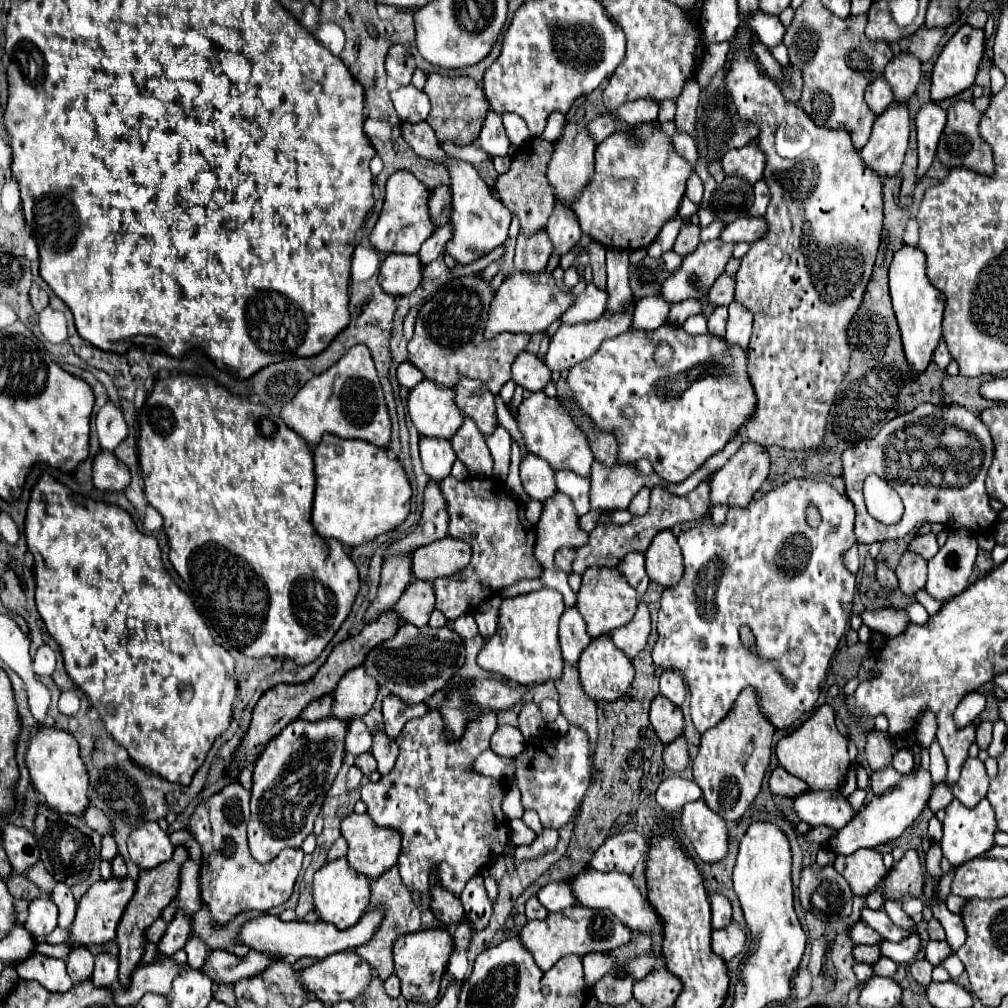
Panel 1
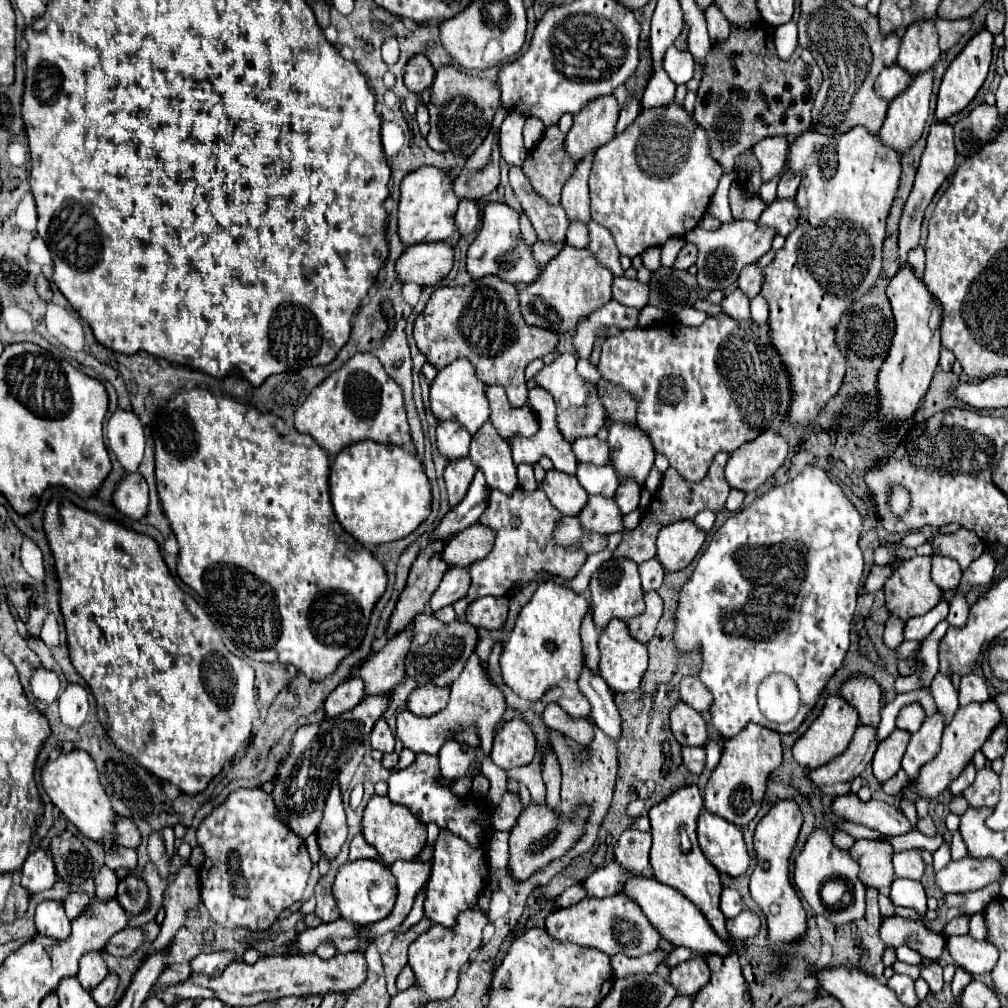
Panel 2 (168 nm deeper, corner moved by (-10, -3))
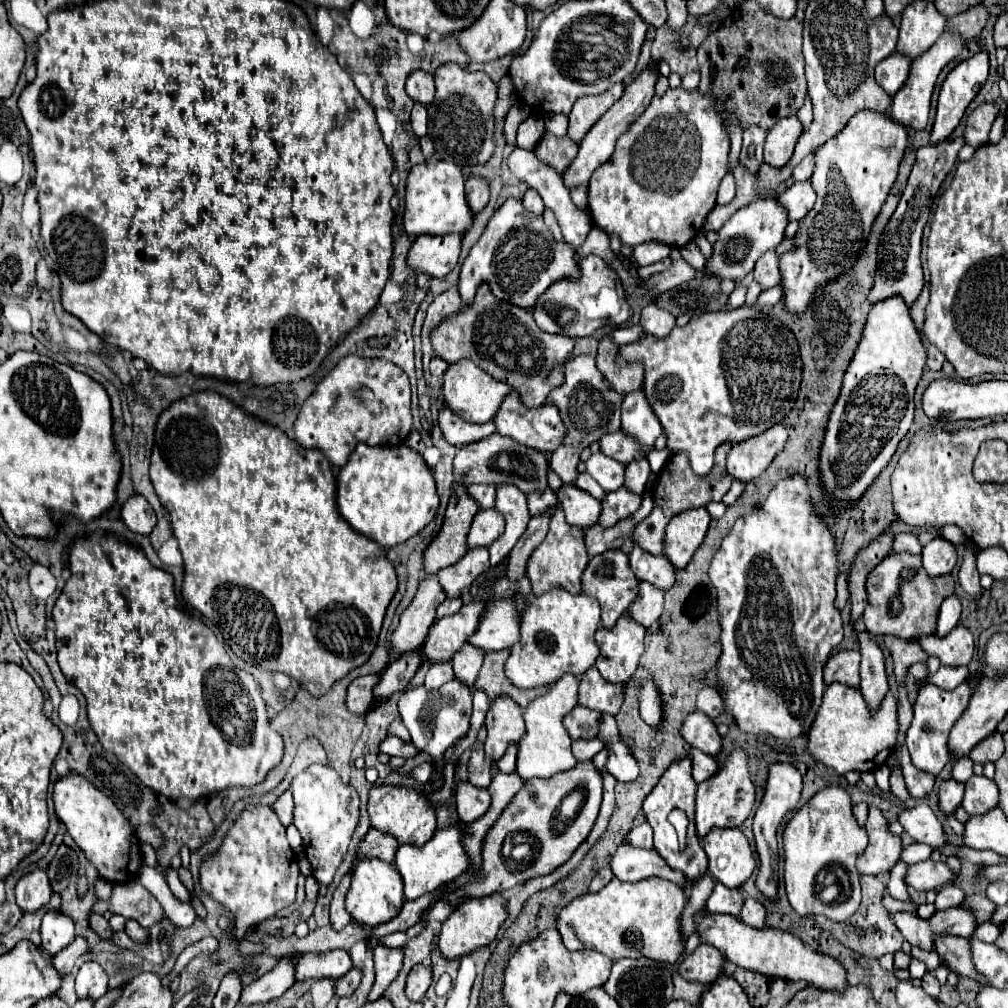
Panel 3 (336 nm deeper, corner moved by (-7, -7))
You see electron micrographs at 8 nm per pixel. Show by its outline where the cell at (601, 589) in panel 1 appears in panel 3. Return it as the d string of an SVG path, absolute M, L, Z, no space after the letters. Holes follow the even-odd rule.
M612 549L602 555L592 557L582 573L582 591L600 603L604 627L614 627L616 619L628 611L628 607L632 605L638 593L638 579L634 571L630 569L628 555L620 549Z

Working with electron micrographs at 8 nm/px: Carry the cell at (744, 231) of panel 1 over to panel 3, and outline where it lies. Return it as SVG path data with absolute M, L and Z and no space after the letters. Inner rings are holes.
M810 179L808 181L798 181L790 189L786 189L778 199L788 209L788 219L790 221L794 221L794 219L800 221L814 207L816 191L812 189Z

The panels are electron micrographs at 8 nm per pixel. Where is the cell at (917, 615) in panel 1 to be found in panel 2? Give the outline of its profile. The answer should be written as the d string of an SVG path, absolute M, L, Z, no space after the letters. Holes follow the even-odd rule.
M941 621L933 633L925 639L919 655L917 655L917 671L909 677L897 677L895 681L895 693L901 695L901 693L907 693L907 691L917 691L921 687L929 687L929 683L933 681L933 677L937 675L937 667L939 667L939 659L937 659L937 653L935 653L935 645L937 641L945 635L949 623L947 621Z

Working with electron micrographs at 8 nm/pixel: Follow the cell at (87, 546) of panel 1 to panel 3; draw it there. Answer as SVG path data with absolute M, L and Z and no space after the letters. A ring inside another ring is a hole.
M85 536L85 537L86 537L86 538L88 538L88 539L76 539L76 543L74 543L74 545L72 545L72 549L70 549L70 561L68 561L68 567L70 567L70 571L72 571L72 577L70 577L70 579L68 579L68 581L66 581L66 585L64 585L64 589L62 589L62 593L60 593L60 597L58 597L58 601L56 601L56 605L54 605L54 609L52 609L52 621L54 621L54 623L56 623L56 647L58 647L58 663L60 663L60 669L62 669L62 671L64 671L64 675L66 675L66 679L68 679L68 681L70 681L70 683L74 683L74 685L76 685L76 687L78 687L78 689L80 689L80 691L82 691L82 695L84 695L84 697L86 697L86 709L88 709L88 723L90 723L90 727L92 727L92 729L94 729L94 733L96 733L96 735L98 735L98 741L100 741L100 743L102 743L102 745L104 745L104 749L108 749L108 751L112 751L112 753L116 753L116 757L120 757L120 761L122 761L122 763L124 763L124 765L126 765L126 767L128 767L128 769L130 769L130 771L132 771L132 773L136 773L136 777L138 777L138 779L140 779L140 781L142 781L142 783L144 783L144 785L146 785L146 787L150 787L150 789L152 789L152 791L156 791L156 793L160 793L160 795L164 795L164 797L168 797L168 799L170 799L170 801L178 801L178 799L180 799L180 797L188 797L188 799L192 799L192 801L194 801L194 799L200 799L200 797L210 797L210 795L216 795L216 793L222 793L222 791L226 791L226 789L232 789L232 787L254 787L254 785L258 785L258 783L262 783L262 781L264 781L264 779L266 779L266 775L268 775L268 773L270 773L270 771L272 771L272 769L274 769L274 767L276 767L276 765L278 765L278 763L280 763L280 761L282 761L282 755L284 755L284 741L282 741L282 735L280 735L280 733L276 733L276 731L272 731L272 729L270 729L270 725L268 725L268 719L266 719L266 717L264 717L264 715L262 715L262 717L260 717L260 719L258 719L258 717L256 717L256 715L254 715L254 713L264 713L264 707L262 707L262 705L258 705L258 703L262 703L262 695L260 695L260 687L258 687L258 683L256 683L256 681L254 681L254 677L252 677L252 675L250 675L250 673L248 673L248 671L244 671L244 669L240 669L240 667L236 667L236 665L234 665L234 663L232 663L232 659L230 659L230 655L228 655L228 653L226 653L226 649L224 649L224 645L222 645L222 643L220 643L220 641L218 641L218 639L216 639L216 635L214 635L214 633L212 633L212 629L210 629L210 627L206 627L206 625L204 625L204 623L202 623L202 621L196 621L196 619L194 619L194 617L192 617L192 615L190 615L190 613L186 613L186 611L184 611L184 609L182 609L182 607L178 607L178 599L176 599L176 593L174 593L174 579L172 579L172 575L170 575L170 573L166 573L166 571L162 571L162 569L156 569L156 567L154 567L154 565L152 565L152 563L150 563L150 561L148 561L148 559L146 559L146 555L144 555L144 553L142 553L142 551L138 551L138 549L136 549L136 547L130 547L130 545L126 545L126 543L122 543L122 542L121 542L121 541L120 541L120 540L118 540L118 539L117 539L117 538L116 538L116 537L114 537L114 536L107 536L107 537L103 537L103 539L93 539L93 540L92 540L92 537L91 537L91 536ZM118 541L119 541L119 542L121 542L121 543L118 543ZM244 703L248 703L248 705L246 705L246 707L244 707ZM242 713L244 713L244 715L246 715L246 717L244 717L244 721L242 721L242 727L236 727L236 725L240 725L240 721L236 721L236 719L240 719L240 715L242 715ZM248 715L250 715L250 717L248 717ZM246 719L250 719L250 721L246 721ZM224 723L226 723L226 725L230 725L230 723L232 723L232 725L234 725L234 727L236 727L236 729L238 729L238 731L236 731L236 729L234 729L234 733L224 733L224 731L222 731L222 729L226 729L226 725L224 725Z

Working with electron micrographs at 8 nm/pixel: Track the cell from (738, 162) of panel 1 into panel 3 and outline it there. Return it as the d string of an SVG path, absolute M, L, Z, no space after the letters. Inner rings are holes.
M796 115L778 121L768 131L766 145L764 145L764 163L774 169L782 169L792 159L796 141L802 135L802 131L804 127Z

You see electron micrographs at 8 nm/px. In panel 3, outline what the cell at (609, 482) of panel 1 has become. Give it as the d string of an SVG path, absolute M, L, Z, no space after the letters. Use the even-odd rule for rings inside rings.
M642 387L628 393L622 403L622 429L632 433L632 437L640 439L640 443L646 447L652 447L656 437L662 433L662 425L654 415Z

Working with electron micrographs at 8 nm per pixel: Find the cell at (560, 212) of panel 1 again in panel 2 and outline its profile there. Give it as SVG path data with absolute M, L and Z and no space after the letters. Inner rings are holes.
M593 155L587 157L587 161L583 161L583 165L577 165L575 173L571 175L567 185L563 187L561 207L565 209L569 221L581 221L581 223L591 221L591 215L589 215L589 189L587 189L591 161L593 161Z

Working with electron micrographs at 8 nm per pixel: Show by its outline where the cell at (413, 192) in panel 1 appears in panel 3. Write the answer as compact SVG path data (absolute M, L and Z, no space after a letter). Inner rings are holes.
M448 161L420 163L416 165L406 183L406 209L404 231L408 237L420 237L424 233L466 233L472 227L472 211L464 195L464 171Z

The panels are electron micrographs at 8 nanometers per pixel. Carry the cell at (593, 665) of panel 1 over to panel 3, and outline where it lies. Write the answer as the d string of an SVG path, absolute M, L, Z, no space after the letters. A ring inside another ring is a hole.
M622 615L612 629L600 627L596 631L596 643L600 647L600 657L596 667L612 683L626 683L644 653L646 629L640 627L630 615Z

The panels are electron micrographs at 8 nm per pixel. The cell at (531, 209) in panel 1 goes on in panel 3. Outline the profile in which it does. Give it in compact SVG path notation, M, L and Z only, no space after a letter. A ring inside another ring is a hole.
M544 133L534 153L540 157L540 161L554 165L558 173L562 173L574 161L578 153L578 143L570 137L556 137L552 133Z

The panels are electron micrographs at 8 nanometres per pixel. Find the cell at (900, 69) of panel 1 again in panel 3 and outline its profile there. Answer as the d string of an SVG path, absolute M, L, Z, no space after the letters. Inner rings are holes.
M912 1L902 13L896 51L914 59L924 53L924 49L928 49L932 43L936 43L944 29L946 19L936 11L932 1Z

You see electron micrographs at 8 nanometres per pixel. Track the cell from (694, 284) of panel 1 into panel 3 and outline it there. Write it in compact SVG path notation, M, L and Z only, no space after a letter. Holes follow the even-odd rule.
M778 199L752 201L740 207L732 215L732 219L724 225L724 229L718 231L720 239L714 245L714 255L706 261L706 265L712 265L712 269L716 269L714 277L718 277L720 281L726 277L740 281L754 269L754 263L762 253L774 249L784 239L786 225L788 225L788 211L780 205Z

